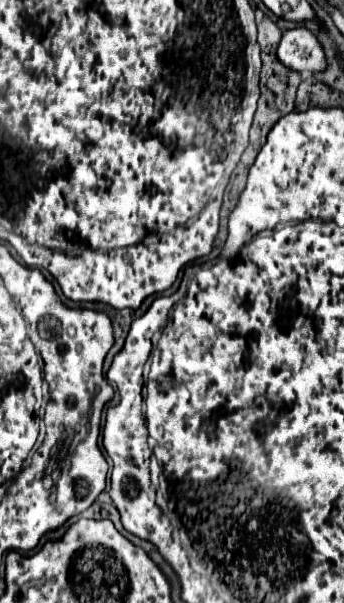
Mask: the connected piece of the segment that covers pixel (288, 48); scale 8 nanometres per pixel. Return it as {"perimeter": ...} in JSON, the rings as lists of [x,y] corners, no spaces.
{"perimeter":[[[307,28],[283,30],[275,54],[283,66],[295,72],[323,72],[327,68],[323,46]]]}

